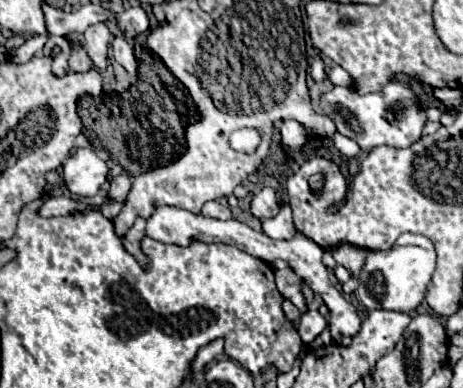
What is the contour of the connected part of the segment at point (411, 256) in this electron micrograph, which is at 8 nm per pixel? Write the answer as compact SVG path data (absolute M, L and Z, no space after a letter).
M401 234L393 248L385 252L369 252L359 274L359 286L355 290L357 300L365 308L383 308L397 312L415 312L425 298L427 284L435 272L435 248L433 242L421 234Z

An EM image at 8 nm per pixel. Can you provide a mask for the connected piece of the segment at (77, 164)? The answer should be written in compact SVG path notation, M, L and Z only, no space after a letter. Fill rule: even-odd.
M77 148L63 164L67 188L81 198L95 196L107 180L107 172L109 168L105 160L101 160L93 148Z

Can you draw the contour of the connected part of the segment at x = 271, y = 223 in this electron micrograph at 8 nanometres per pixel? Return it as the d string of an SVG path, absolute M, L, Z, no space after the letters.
M283 204L281 206L281 212L275 218L265 220L263 222L263 232L269 238L273 238L273 240L289 240L289 238L293 238L293 234L297 232L297 228L293 226L291 206L289 204Z

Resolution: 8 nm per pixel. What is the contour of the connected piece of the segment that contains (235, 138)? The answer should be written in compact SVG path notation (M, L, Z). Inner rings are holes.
M253 128L235 130L229 138L229 144L233 146L233 150L241 150L245 154L253 154L253 150L257 150L259 142L261 142L261 132L253 130Z

